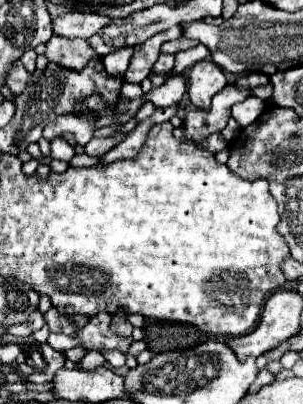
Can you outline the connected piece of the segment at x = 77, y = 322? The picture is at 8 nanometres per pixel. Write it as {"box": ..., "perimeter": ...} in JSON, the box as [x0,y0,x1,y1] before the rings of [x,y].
{"box":[44,309,88,337],"perimeter":[[[50,309],[44,313],[46,325],[50,327],[52,333],[66,333],[70,337],[78,335],[78,331],[86,325],[88,317],[86,315],[60,315],[56,309]]]}

